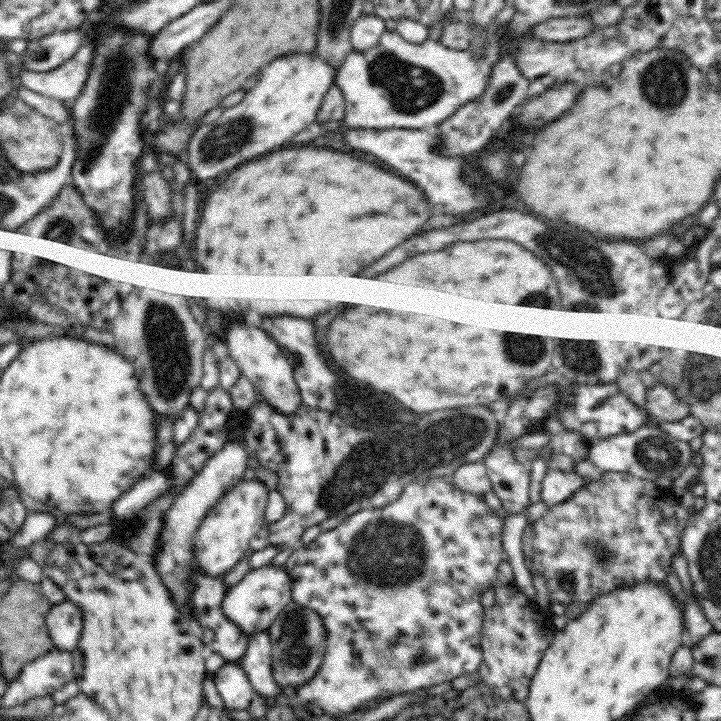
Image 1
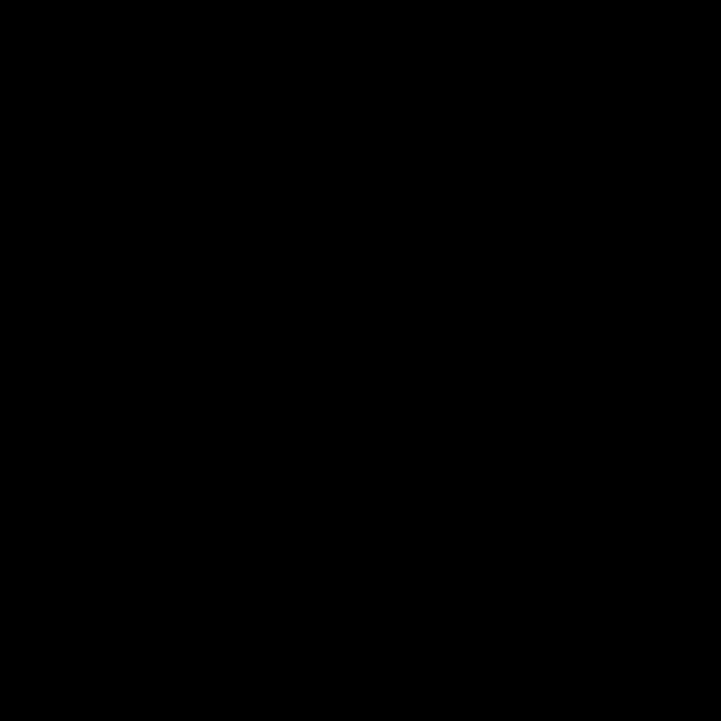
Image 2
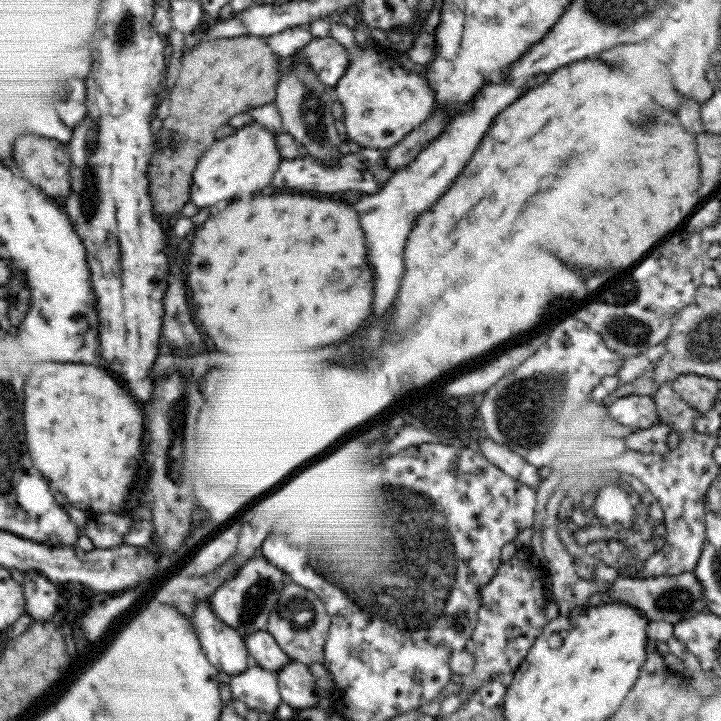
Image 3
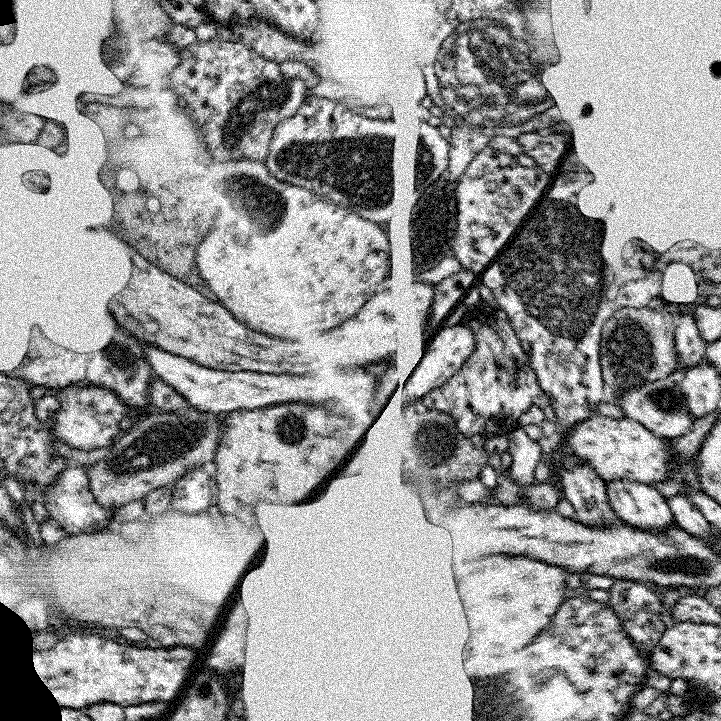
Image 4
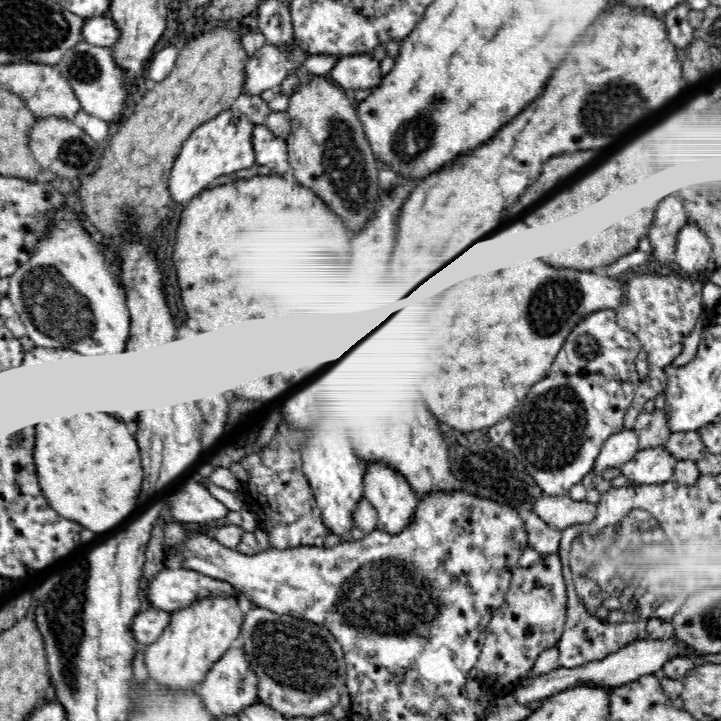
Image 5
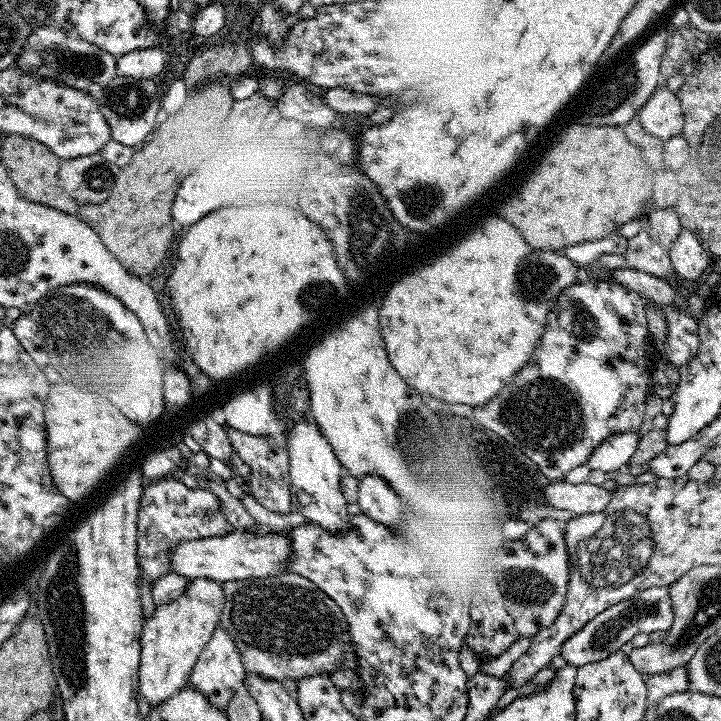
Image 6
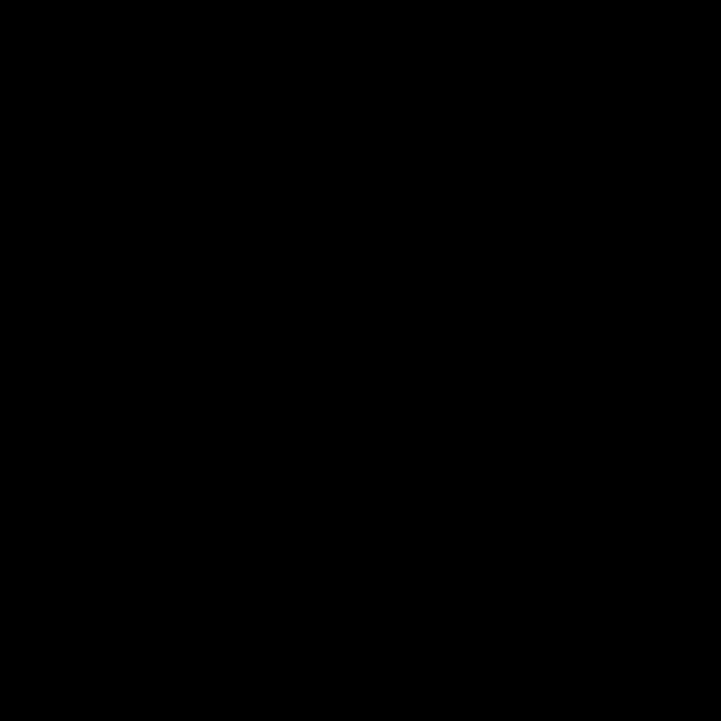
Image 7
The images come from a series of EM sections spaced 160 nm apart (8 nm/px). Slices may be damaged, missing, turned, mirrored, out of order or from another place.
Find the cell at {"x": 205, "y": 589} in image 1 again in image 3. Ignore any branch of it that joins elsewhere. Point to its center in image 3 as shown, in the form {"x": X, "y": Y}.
{"x": 261, "y": 648}

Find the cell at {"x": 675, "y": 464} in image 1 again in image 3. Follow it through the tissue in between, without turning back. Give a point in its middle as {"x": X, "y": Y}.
{"x": 637, "y": 411}

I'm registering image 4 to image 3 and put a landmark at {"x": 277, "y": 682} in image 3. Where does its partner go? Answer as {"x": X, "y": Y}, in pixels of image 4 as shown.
{"x": 701, "y": 354}

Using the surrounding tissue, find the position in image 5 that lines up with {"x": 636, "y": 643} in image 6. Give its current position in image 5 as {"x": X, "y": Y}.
{"x": 665, "y": 670}

